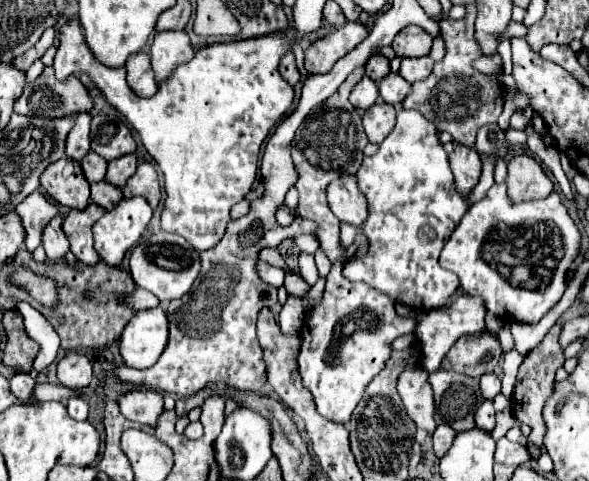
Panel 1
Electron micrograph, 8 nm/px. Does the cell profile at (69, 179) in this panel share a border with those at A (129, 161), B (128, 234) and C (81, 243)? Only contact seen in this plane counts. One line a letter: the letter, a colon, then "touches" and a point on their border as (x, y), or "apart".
A: apart
B: apart
C: touches (80, 209)

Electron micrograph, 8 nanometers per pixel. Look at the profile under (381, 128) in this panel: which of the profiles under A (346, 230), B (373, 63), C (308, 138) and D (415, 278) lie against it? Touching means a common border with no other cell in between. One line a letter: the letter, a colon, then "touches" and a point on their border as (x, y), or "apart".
A: apart
B: apart
C: touches (364, 129)
D: touches (393, 128)

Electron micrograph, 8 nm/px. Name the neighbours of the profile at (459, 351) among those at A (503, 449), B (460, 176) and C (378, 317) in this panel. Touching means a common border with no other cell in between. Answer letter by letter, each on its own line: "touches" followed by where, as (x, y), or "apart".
A: apart
B: apart
C: apart

